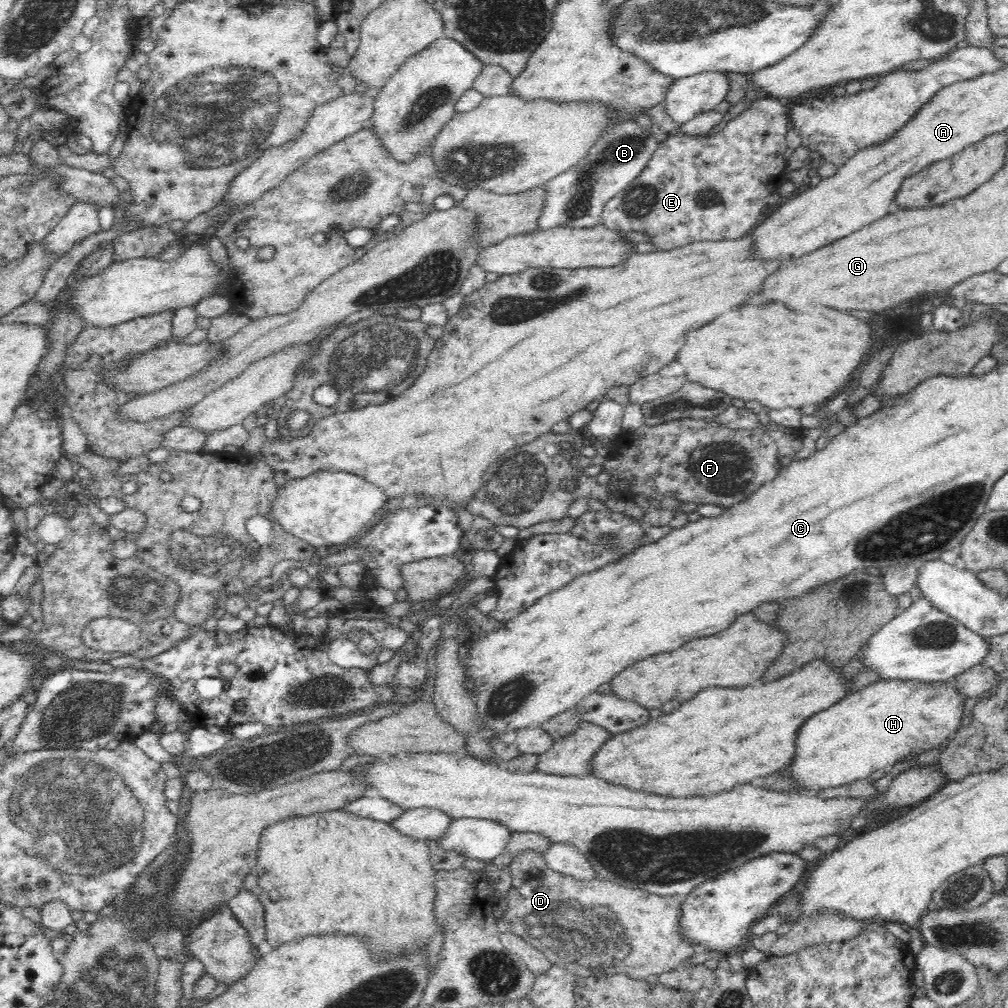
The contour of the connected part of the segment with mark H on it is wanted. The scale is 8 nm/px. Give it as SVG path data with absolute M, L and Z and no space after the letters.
M881 680L866 686L863 690L850 693L828 710L822 710L810 716L798 730L797 750L790 766L782 768L782 773L792 775L794 790L790 793L816 794L819 790L840 786L855 780L870 779L870 774L876 770L893 766L898 760L904 760L909 755L920 755L941 744L955 735L962 725L966 697L956 688L943 683L924 688L914 688L908 681Z

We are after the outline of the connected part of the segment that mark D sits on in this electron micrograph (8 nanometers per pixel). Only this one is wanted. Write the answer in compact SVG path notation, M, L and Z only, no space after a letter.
M524 850L508 864L513 887L508 891L500 914L510 921L509 931L516 933L534 948L541 950L552 964L560 965L578 977L597 975L628 975L645 979L685 965L694 956L694 945L680 931L680 903L674 896L662 896L600 880L576 880L554 872L545 863L543 853Z

